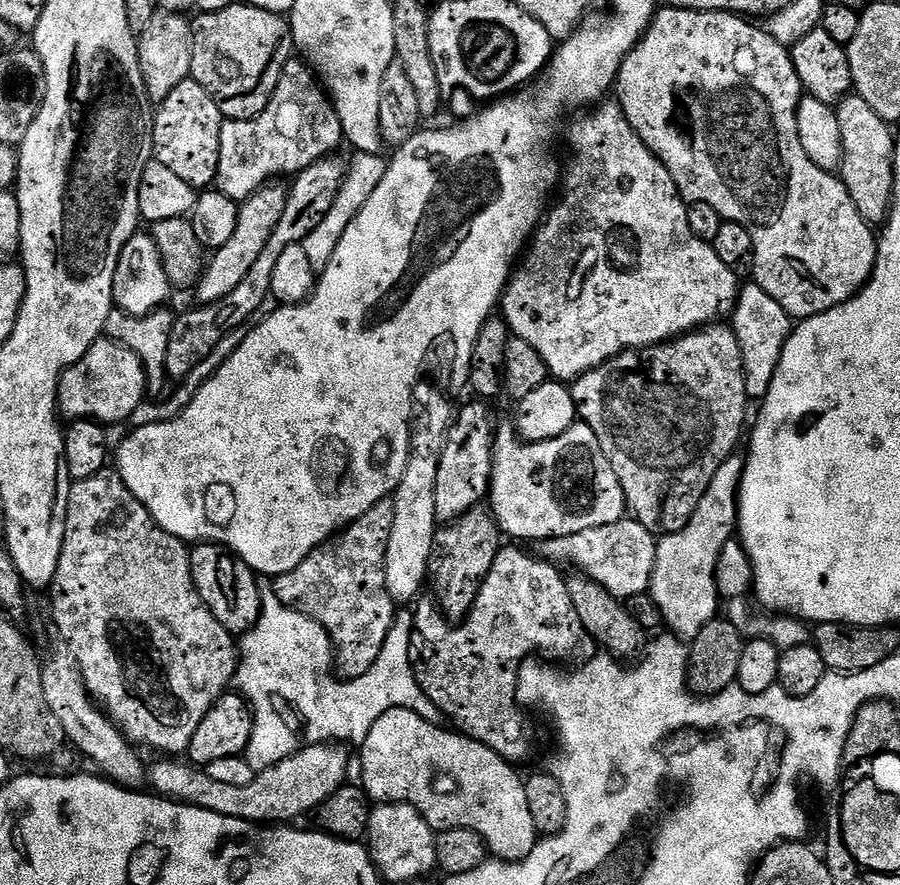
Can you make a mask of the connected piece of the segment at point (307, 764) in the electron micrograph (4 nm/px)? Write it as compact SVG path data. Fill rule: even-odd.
M336 742L308 744L282 762L258 772L250 786L230 786L210 778L206 770L191 763L179 764L176 758L160 758L153 768L151 765L147 769L146 784L161 798L192 804L195 808L230 818L251 820L253 824L272 826L277 822L296 822L299 816L307 812L308 815L315 813L320 804L330 798L330 794L344 787L349 779L347 750L347 747Z

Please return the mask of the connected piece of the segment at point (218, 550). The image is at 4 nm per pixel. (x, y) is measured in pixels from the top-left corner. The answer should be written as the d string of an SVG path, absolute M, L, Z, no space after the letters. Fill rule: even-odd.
M200 542L191 549L192 577L194 586L206 602L206 606L214 614L214 618L226 631L233 634L243 634L258 622L260 617L260 593L261 581L257 573L253 572L246 562L242 562L239 556L223 544L209 544Z

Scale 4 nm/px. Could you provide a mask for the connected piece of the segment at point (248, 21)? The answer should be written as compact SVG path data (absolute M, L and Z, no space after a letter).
M234 2L226 10L200 12L192 24L193 62L191 79L215 100L224 120L255 120L276 93L284 67L294 56L292 30L283 15L250 6L247 2Z

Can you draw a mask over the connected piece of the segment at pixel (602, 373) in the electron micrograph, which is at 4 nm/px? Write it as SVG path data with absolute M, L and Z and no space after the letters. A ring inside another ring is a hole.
M720 322L698 328L696 331L688 333L687 336L677 336L675 340L657 344L655 348L623 352L602 366L579 376L571 385L571 390L579 419L588 424L590 430L594 430L594 434L602 446L602 454L606 454L614 474L618 474L618 482L622 486L627 515L642 526L651 528L656 534L677 532L679 528L687 524L688 517L694 514L702 494L706 494L714 474L718 474L718 466L722 466L722 462L726 462L726 458L734 455L737 451L736 443L739 442L740 435L743 432L745 435L746 432L744 419L748 416L750 401L746 394L746 382L744 381L744 355L738 346L738 338L735 332L732 331L731 327Z

